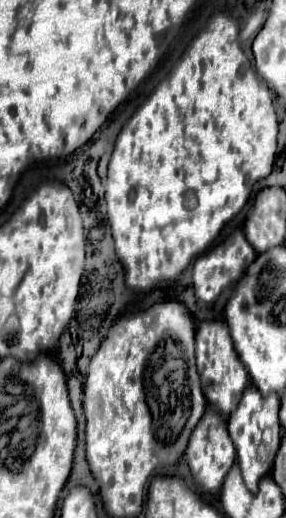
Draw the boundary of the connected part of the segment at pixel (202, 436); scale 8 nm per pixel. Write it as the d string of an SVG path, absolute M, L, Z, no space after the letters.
M208 406L204 416L200 418L198 426L194 426L184 456L188 460L188 466L190 466L190 472L192 472L194 480L204 490L214 492L214 490L218 490L222 486L222 480L224 480L226 472L230 470L230 466L236 460L236 450L234 450L234 444L230 442L228 430L226 430L226 418L222 414L218 414L212 406Z

